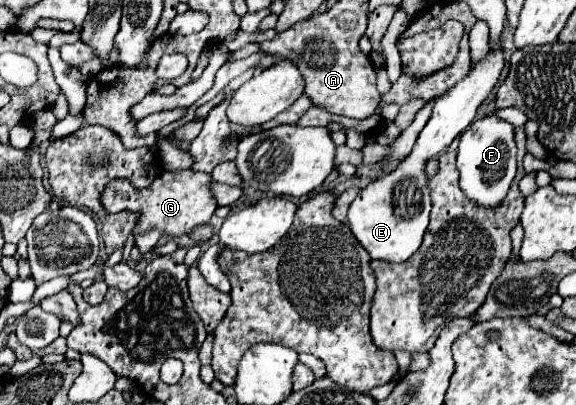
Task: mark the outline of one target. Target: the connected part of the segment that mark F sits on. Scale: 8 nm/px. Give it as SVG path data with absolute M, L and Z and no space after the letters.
M489 116L475 120L461 136L457 148L457 168L459 168L459 188L461 192L483 208L499 208L505 200L511 180L517 170L517 146L515 146L515 126L507 120Z

